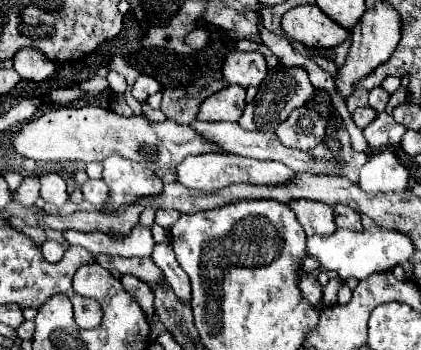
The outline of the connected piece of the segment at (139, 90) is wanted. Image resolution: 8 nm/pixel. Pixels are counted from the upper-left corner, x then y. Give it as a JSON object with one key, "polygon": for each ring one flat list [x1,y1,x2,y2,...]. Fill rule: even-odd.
{"polygon":[[140,75,136,79,134,87,132,87,132,95,138,101,146,101,150,95,154,95,158,91,160,91,160,83,154,77,148,77,148,75]]}

